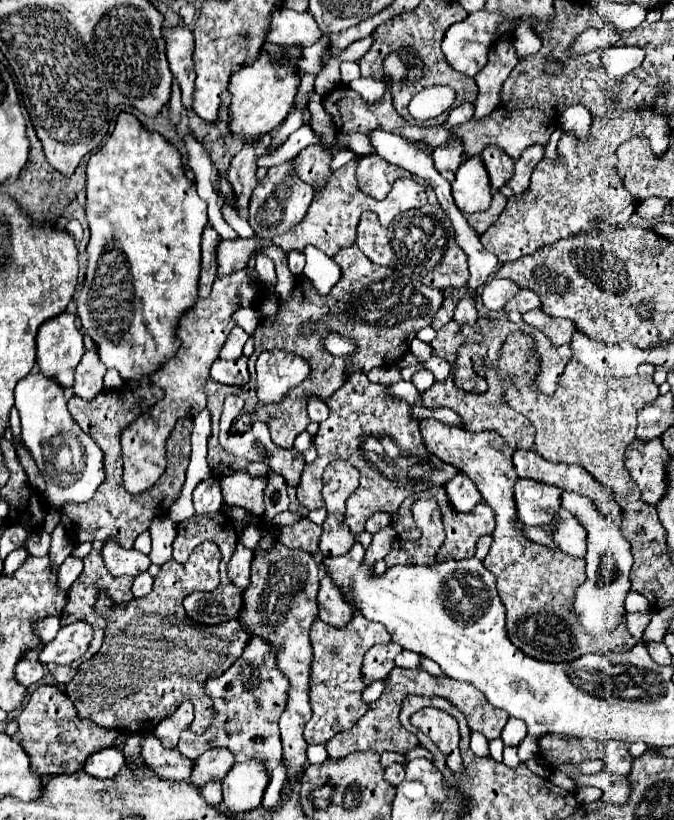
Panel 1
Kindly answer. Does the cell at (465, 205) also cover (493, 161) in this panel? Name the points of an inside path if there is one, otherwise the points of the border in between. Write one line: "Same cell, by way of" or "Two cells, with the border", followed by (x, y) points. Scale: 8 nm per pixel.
Two cells, with the border (479, 156), (482, 159), (482, 162), (484, 163), (484, 168), (486, 168), (486, 172), (488, 173), (489, 181), (494, 192)

